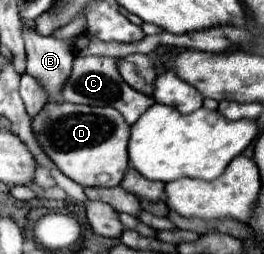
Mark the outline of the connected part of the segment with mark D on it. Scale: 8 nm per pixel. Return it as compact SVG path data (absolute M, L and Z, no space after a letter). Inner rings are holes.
M46 104L44 110L32 120L34 134L42 146L42 150L50 156L50 160L64 172L68 178L78 182L80 186L118 186L128 168L128 140L130 140L130 124L122 118L118 110L112 106L78 106L78 104Z

